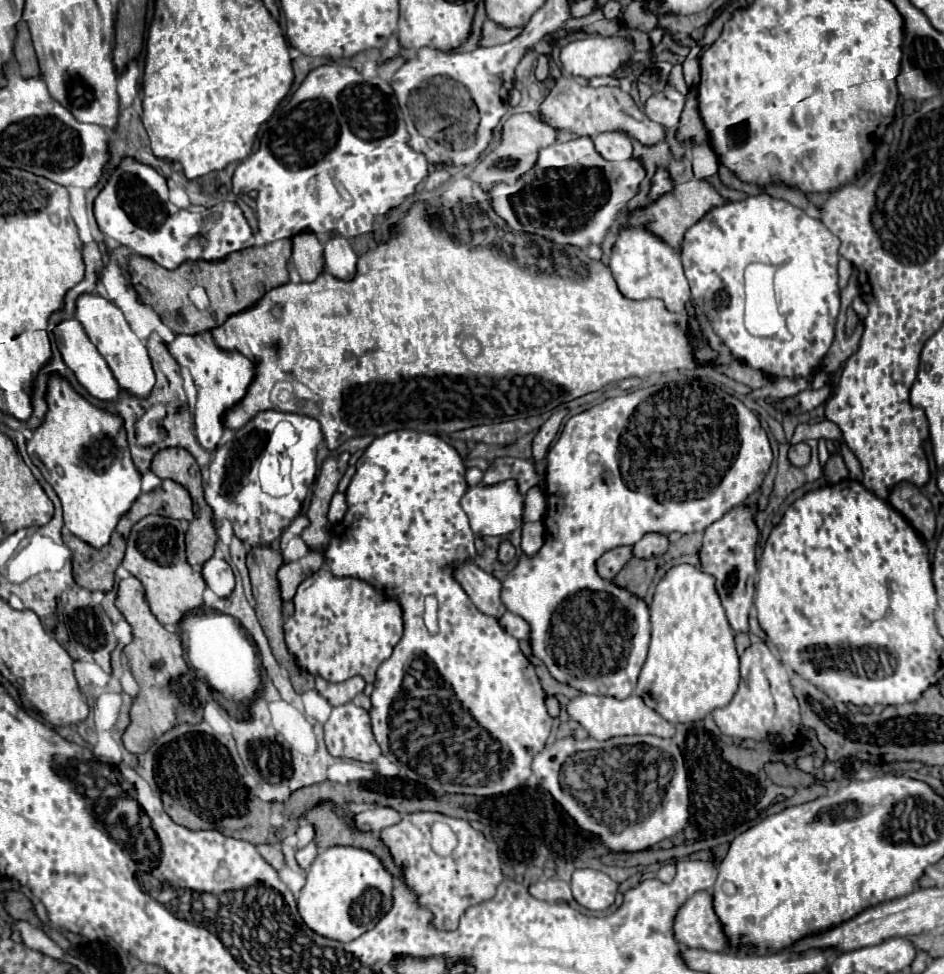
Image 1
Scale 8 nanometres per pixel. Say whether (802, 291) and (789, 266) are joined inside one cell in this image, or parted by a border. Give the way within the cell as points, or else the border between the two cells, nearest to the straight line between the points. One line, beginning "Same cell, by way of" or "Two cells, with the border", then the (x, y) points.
Same cell, by way of (797, 279)

